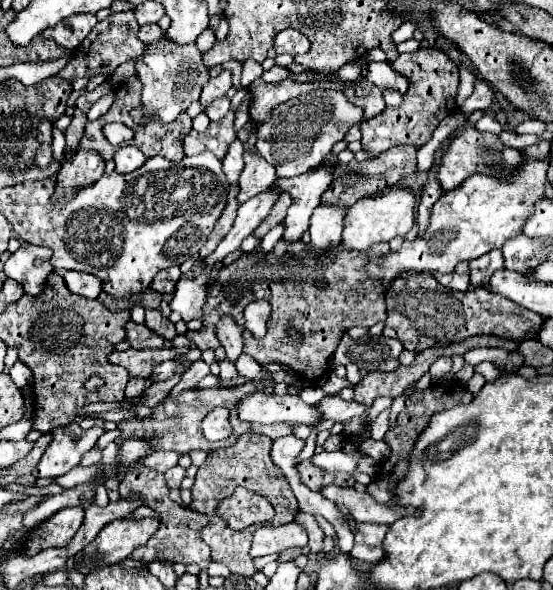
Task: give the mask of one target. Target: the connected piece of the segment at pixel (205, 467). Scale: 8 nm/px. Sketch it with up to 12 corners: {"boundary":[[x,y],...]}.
{"boundary":[[242,435],[208,451],[190,509],[214,513],[238,485],[274,505],[270,526],[298,509],[270,459],[272,439]]}

